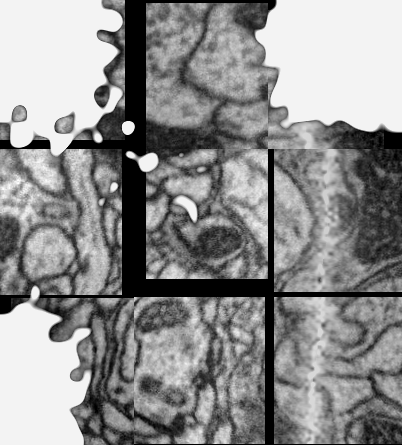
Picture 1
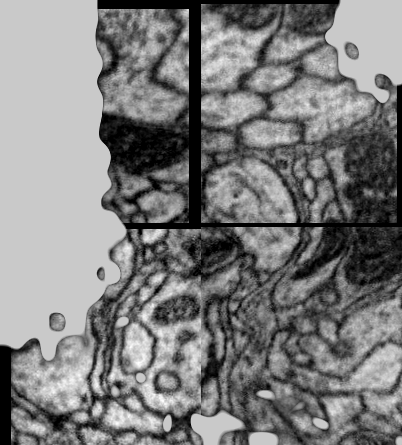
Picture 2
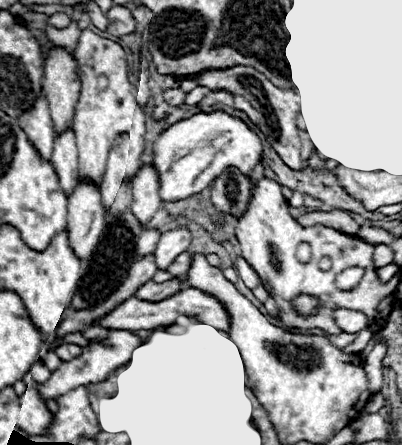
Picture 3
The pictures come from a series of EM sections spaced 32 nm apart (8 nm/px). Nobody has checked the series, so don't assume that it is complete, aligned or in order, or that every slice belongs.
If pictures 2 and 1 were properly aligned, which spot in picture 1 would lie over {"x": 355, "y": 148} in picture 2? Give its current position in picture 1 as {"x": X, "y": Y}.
{"x": 343, "y": 144}

